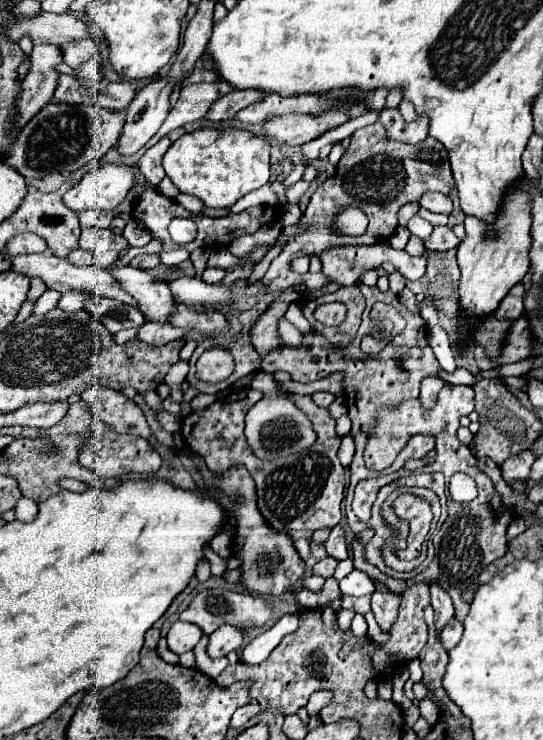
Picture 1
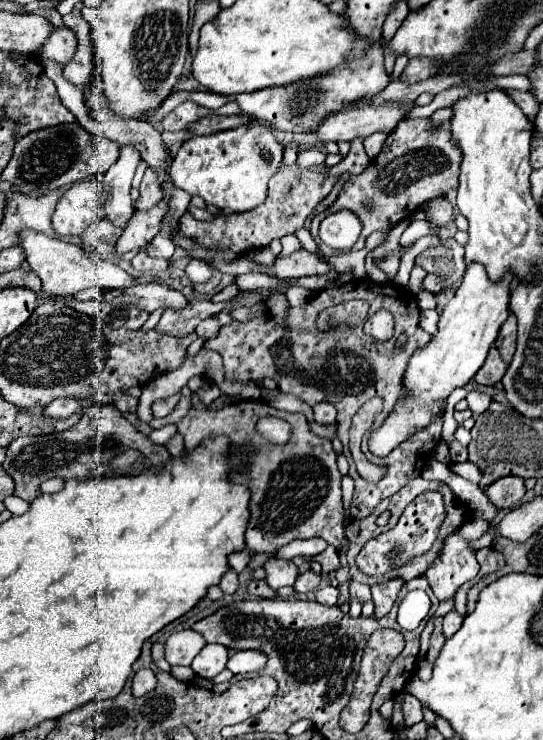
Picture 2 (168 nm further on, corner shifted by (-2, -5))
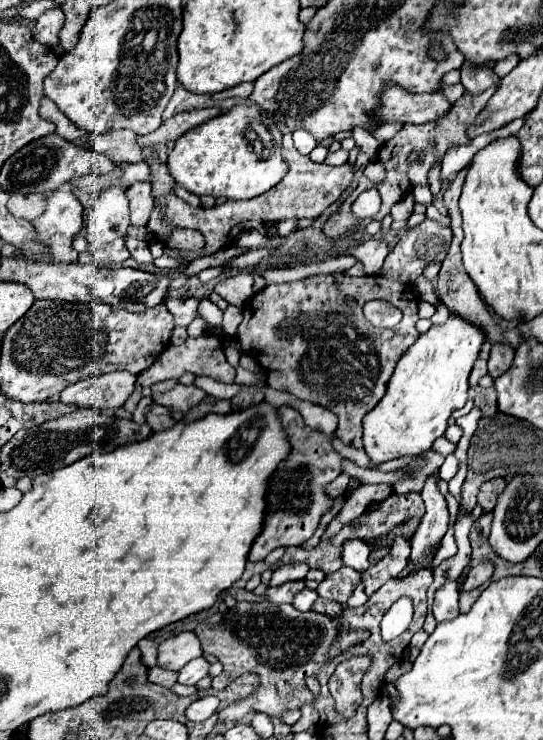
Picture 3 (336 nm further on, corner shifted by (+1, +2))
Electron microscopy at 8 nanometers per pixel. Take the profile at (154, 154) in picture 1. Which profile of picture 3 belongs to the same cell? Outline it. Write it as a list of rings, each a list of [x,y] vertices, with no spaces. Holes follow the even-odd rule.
[[[135,182],[129,186],[125,192],[129,200],[129,210],[131,210],[131,226],[139,228],[145,226],[151,210],[153,210],[153,196],[151,196],[151,186],[147,182]]]

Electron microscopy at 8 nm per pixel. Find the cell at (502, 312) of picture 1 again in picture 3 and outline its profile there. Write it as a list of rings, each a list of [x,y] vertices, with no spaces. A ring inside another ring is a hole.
[[[497,344],[491,348],[491,356],[489,356],[489,362],[487,362],[487,368],[489,368],[489,376],[493,380],[497,380],[497,376],[503,376],[511,364],[513,364],[513,356],[515,356],[515,350],[511,346],[505,346],[505,344]]]

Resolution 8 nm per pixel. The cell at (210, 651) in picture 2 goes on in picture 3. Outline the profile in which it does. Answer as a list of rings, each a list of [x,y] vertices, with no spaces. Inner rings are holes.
[[[203,656],[193,658],[189,664],[185,664],[179,670],[179,684],[195,686],[203,676],[207,676],[207,670],[209,670],[209,662]]]

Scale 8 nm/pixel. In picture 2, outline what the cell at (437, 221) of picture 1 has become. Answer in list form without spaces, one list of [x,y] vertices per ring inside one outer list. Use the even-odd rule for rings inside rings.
[[[428,219],[412,221],[412,223],[408,225],[408,229],[402,233],[400,243],[402,243],[402,245],[410,245],[412,241],[416,241],[416,239],[420,239],[420,237],[424,237],[424,235],[436,235],[436,237],[438,237],[438,235],[440,235],[440,229],[434,231]]]

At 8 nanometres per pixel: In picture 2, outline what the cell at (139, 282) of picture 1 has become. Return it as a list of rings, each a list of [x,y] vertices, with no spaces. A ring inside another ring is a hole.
[[[22,231],[20,245],[24,247],[26,261],[30,263],[32,271],[42,279],[42,291],[38,293],[38,299],[56,299],[56,297],[70,297],[76,291],[88,289],[88,287],[110,287],[110,289],[128,289],[134,285],[134,275],[126,273],[116,263],[104,261],[92,251],[86,251],[82,247],[64,243],[60,239],[48,237],[44,233],[34,231]]]

